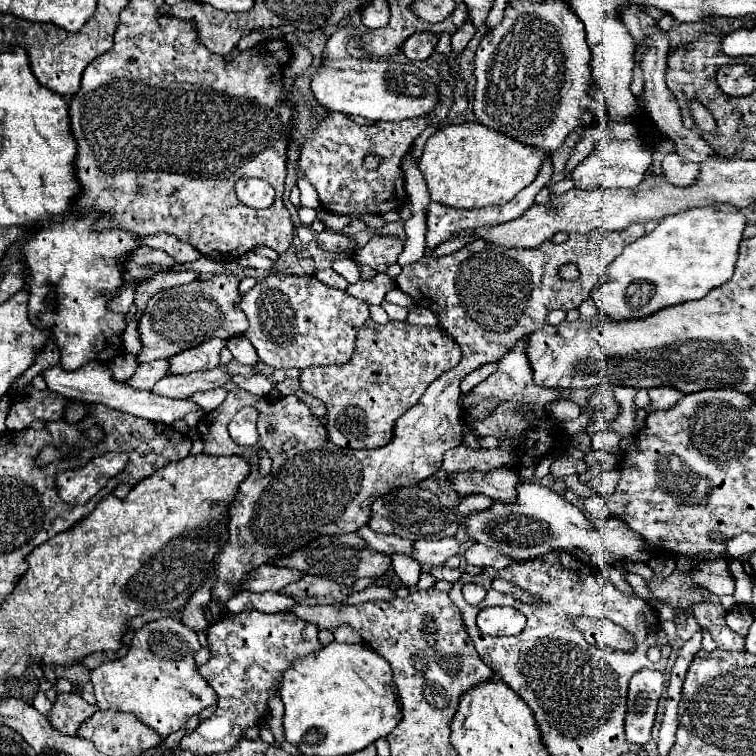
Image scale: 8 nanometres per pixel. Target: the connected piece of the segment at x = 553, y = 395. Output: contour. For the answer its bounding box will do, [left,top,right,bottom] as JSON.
[460,338,558,410]

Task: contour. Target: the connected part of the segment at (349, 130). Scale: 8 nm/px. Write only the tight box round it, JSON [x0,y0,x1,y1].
[300,112,430,214]

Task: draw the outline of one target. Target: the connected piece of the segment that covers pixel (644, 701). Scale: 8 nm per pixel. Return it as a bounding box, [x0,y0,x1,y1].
[626,670,664,746]

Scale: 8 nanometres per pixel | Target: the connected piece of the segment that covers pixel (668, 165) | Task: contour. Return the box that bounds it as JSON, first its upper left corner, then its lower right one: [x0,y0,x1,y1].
[662,152,698,186]

